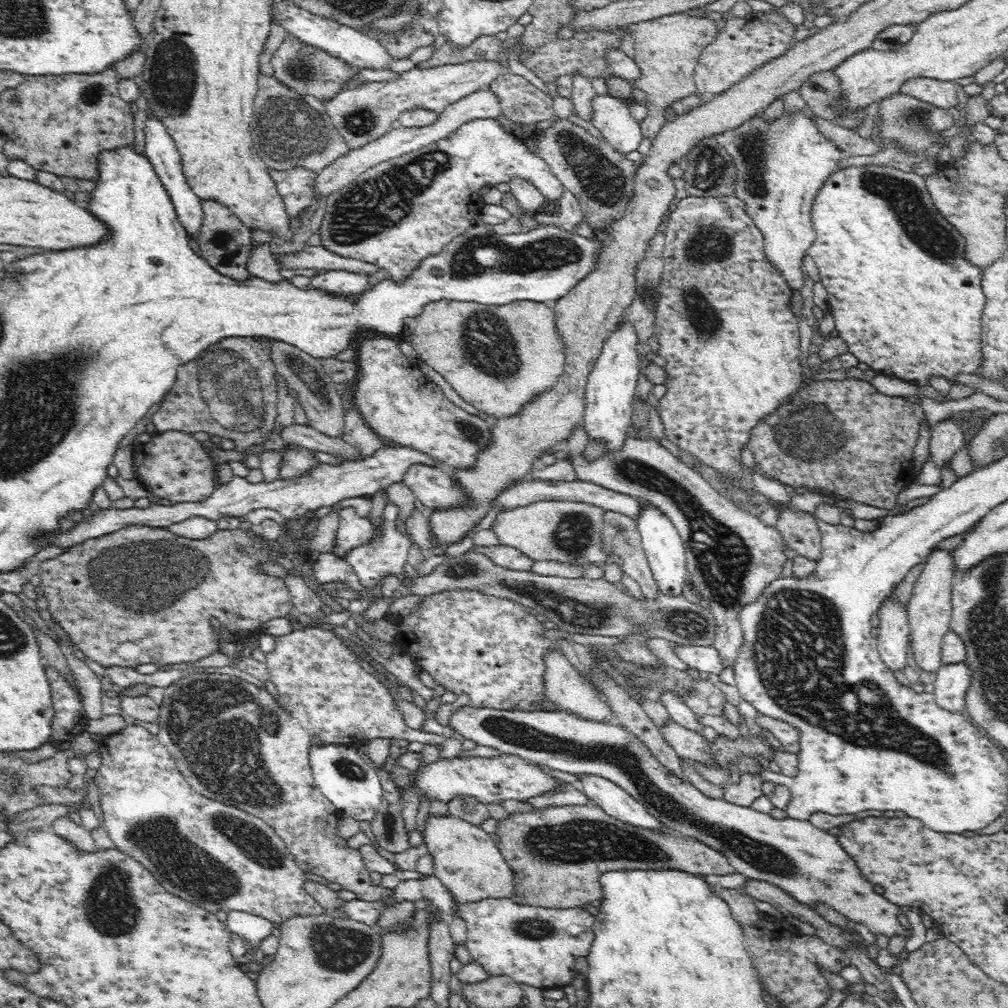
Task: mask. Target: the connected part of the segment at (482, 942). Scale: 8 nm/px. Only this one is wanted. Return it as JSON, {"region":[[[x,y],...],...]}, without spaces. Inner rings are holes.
{"region":[[[433,875],[425,879],[402,880],[392,889],[392,898],[406,899],[409,901],[427,900],[434,903],[448,917],[461,918],[466,921],[466,942],[464,945],[472,958],[484,967],[484,971],[490,976],[503,975],[513,978],[516,983],[528,985],[536,989],[563,988],[571,985],[575,977],[574,966],[576,958],[582,958],[587,953],[593,939],[591,926],[594,917],[584,907],[546,907],[518,903],[512,897],[483,897],[478,902],[456,902],[454,895]]]}

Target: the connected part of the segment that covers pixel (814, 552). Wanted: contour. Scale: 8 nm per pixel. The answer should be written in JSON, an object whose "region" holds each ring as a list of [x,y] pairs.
{"region":[[[780,506],[779,515],[776,529],[783,537],[786,548],[791,548],[796,551],[797,555],[817,562],[820,558],[819,550],[821,546],[819,544],[821,531],[818,524],[816,524],[816,518],[808,512],[796,511],[794,508],[790,508],[790,506]]]}

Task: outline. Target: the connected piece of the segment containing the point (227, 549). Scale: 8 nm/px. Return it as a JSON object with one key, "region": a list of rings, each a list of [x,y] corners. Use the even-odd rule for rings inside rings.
{"region":[[[128,525],[117,532],[108,533],[107,536],[94,537],[87,539],[82,544],[76,544],[64,551],[63,554],[40,563],[41,583],[40,588],[44,591],[43,596],[47,598],[48,610],[54,616],[54,619],[68,633],[68,636],[77,645],[78,650],[83,652],[87,658],[95,660],[103,667],[108,666],[126,666],[135,667],[140,664],[158,664],[166,668],[168,665],[176,665],[183,670],[188,664],[194,663],[201,658],[208,658],[210,654],[218,652],[221,642],[221,634],[218,632],[217,625],[222,625],[224,629],[233,634],[238,632],[249,632],[261,628],[262,624],[274,618],[286,618],[288,614],[294,611],[294,603],[290,598],[288,586],[284,590],[284,582],[274,576],[264,576],[258,572],[258,564],[262,564],[262,558],[266,560],[264,548],[256,548],[260,542],[256,538],[248,538],[244,530],[217,530],[217,532],[208,539],[192,541],[188,538],[177,536],[174,532],[169,532],[165,528],[152,526]],[[260,592],[268,592],[270,600],[264,598],[246,598],[246,596],[266,596]]]}

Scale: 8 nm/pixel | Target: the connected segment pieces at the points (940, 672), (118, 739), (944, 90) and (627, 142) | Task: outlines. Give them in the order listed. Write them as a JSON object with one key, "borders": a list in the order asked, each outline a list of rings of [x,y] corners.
{"borders":[[[[962,662],[944,664],[936,672],[935,683],[932,686],[934,703],[944,710],[961,713],[962,692],[967,684],[967,668]]],[[[129,724],[119,733],[104,737],[104,739],[106,739],[104,746],[101,746],[100,743],[98,748],[98,754],[104,760],[104,764],[102,764],[100,770],[97,770],[98,774],[96,774],[96,785],[99,788],[99,802],[102,812],[104,812],[104,820],[106,820],[104,826],[106,826],[108,834],[112,836],[112,840],[116,842],[116,846],[118,846],[116,849],[142,864],[144,869],[154,875],[154,879],[158,881],[159,886],[211,913],[215,913],[218,910],[224,910],[226,912],[230,910],[246,911],[250,914],[260,916],[260,918],[271,920],[276,924],[282,924],[288,918],[325,914],[325,908],[322,908],[322,905],[316,902],[304,890],[304,883],[306,881],[303,875],[304,871],[291,858],[289,850],[282,838],[264,820],[258,818],[258,816],[250,816],[250,812],[242,812],[242,808],[234,808],[234,804],[223,804],[216,799],[207,798],[196,792],[196,789],[190,787],[185,777],[178,771],[176,762],[172,755],[170,755],[168,747],[162,745],[156,735],[148,732],[145,727]]],[[[917,77],[904,82],[900,86],[900,92],[938,108],[947,109],[959,103],[956,87],[954,81]]],[[[598,95],[593,99],[592,106],[591,122],[608,144],[625,155],[640,148],[642,129],[631,115],[629,105],[610,95]]]]}

